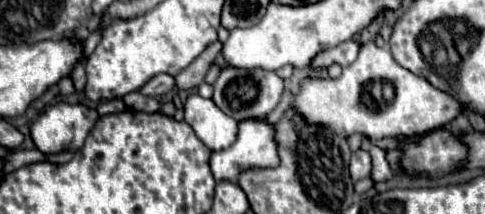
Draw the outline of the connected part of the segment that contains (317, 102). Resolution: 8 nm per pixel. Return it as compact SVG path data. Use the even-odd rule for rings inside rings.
M375 42L361 44L357 60L345 66L339 78L321 76L303 78L299 82L299 92L293 96L291 108L297 114L301 114L303 122L325 126L331 132L339 134L341 138L361 134L367 136L369 140L431 132L465 112L465 108L455 98L449 98L449 94L431 86L425 78L419 78L407 68L399 66L393 60L391 52L375 46ZM385 82L393 86L391 100L385 100L381 94Z

